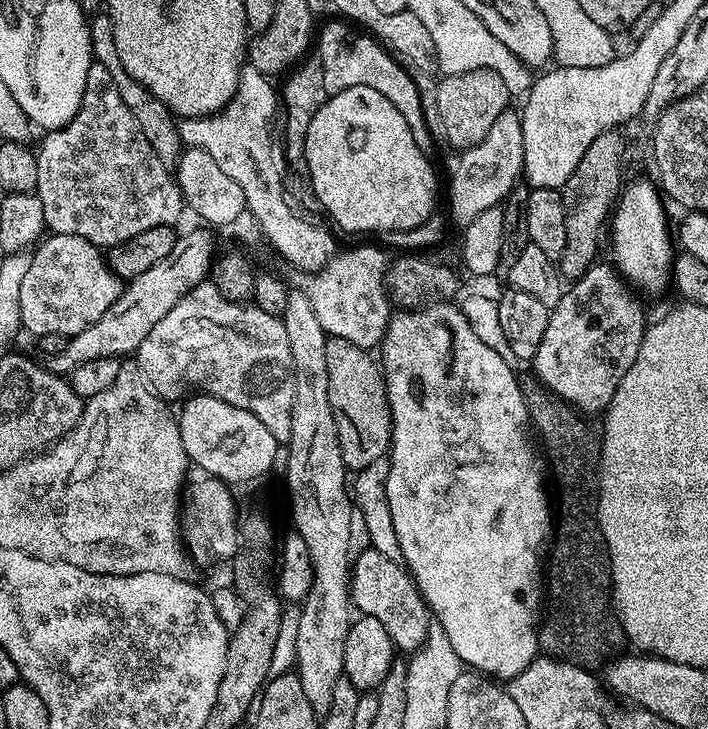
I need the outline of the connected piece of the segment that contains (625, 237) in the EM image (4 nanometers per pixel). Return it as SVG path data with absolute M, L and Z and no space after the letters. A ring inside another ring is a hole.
M651 179L649 180L636 180L629 188L627 185L621 191L618 203L610 216L611 263L633 289L641 293L660 292L667 284L669 287L674 259L672 244L668 241L668 216L664 213L665 201L662 199L661 189Z

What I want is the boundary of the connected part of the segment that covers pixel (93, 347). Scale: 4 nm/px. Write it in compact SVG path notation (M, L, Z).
M199 227L185 236L183 233L177 239L174 250L170 250L170 254L162 258L162 262L157 262L150 266L150 270L145 270L143 274L127 281L114 306L110 306L110 310L106 310L106 314L102 314L102 318L98 318L94 326L86 326L86 330L71 337L62 354L51 357L52 371L70 374L78 366L82 366L82 362L91 362L94 358L124 358L127 352L128 355L135 353L146 334L150 334L150 330L154 330L154 326L158 326L158 322L162 322L162 318L166 318L166 314L174 310L176 303L209 279L214 263L212 236L207 227Z

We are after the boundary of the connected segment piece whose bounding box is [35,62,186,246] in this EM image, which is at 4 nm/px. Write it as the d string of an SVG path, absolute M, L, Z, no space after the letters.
M95 62L86 74L86 90L82 94L82 106L78 114L66 126L51 129L36 152L38 162L38 186L35 195L39 196L44 207L44 222L52 234L70 234L86 238L97 246L121 244L142 230L153 226L175 225L180 211L185 211L184 197L176 184L173 173L164 165L162 158L154 154L146 134L134 122L134 114L126 110L118 86L106 66Z

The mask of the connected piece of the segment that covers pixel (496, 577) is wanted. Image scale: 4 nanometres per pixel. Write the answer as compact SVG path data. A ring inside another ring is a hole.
M436 302L423 310L400 310L397 316L395 313L389 319L388 328L384 331L384 339L378 348L378 352L381 352L378 360L382 365L384 384L388 387L388 405L392 415L392 443L390 451L386 456L388 477L384 483L384 499L388 501L394 534L398 534L398 546L402 550L402 563L408 569L412 579L415 580L416 589L420 592L420 597L427 605L429 613L434 617L435 623L440 624L442 630L446 630L446 638L450 638L450 646L454 646L454 654L458 654L461 665L467 666L469 669L475 670L489 678L495 678L497 681L507 682L518 674L522 674L522 670L526 670L526 666L530 666L530 662L535 660L538 655L538 625L542 619L542 565L546 560L546 545L549 543L550 533L554 528L554 520L553 517L552 520L548 517L548 492L544 489L544 472L540 469L540 460L536 457L535 450L532 449L533 437L530 435L528 401L524 399L524 388L522 384L516 381L515 375L517 373L514 369L506 366L506 362L502 362L502 358L498 354L494 354L494 350L490 350L490 346L486 346L486 342L482 342L482 338L478 338L478 334L470 326L470 322L466 318L463 307L456 305L455 308L454 305L455 303L452 302Z

